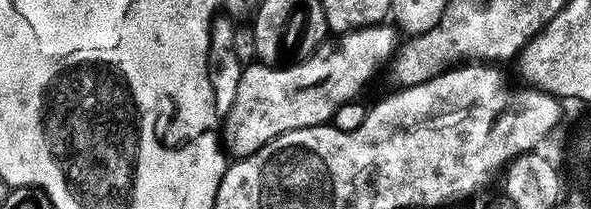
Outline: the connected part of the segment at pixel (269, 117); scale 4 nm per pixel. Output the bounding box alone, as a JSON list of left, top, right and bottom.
[221,24,397,159]

